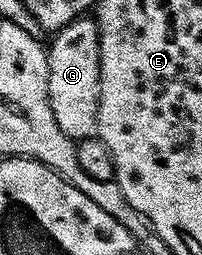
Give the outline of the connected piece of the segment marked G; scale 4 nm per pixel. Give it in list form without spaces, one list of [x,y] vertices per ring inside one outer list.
[[[80,18],[74,20],[69,26],[65,26],[60,32],[54,33],[52,44],[49,44],[47,57],[49,58],[49,102],[53,106],[53,118],[57,118],[57,126],[61,126],[70,140],[93,140],[99,135],[99,111],[101,110],[101,34],[99,33],[99,21],[95,18]]]

